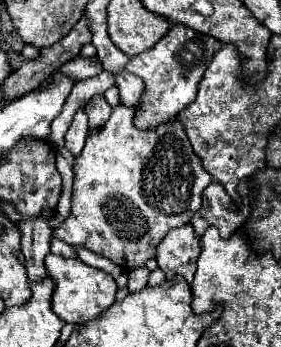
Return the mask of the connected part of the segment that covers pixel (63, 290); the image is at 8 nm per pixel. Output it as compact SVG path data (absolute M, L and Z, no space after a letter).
M47 254L45 258L47 274L55 280L55 292L53 292L53 312L65 322L65 324L83 324L103 310L107 310L115 302L117 284L111 274L91 268L75 258L61 258L55 254Z

